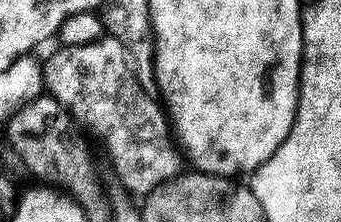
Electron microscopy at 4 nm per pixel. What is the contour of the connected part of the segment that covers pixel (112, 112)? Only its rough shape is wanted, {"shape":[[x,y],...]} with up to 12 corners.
{"shape":[[114,38],[60,45],[47,94],[147,197],[179,176],[169,116]]}

